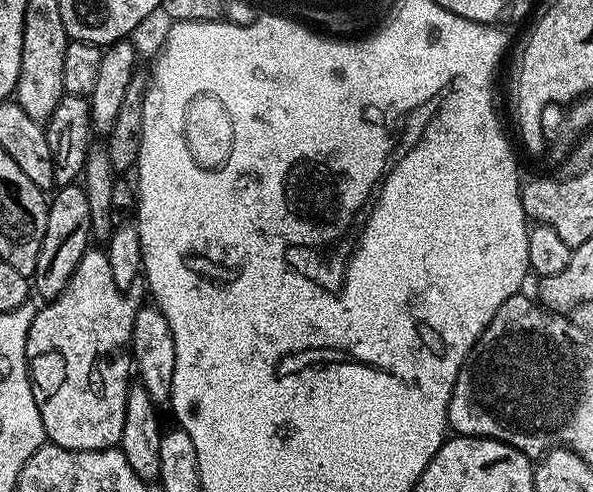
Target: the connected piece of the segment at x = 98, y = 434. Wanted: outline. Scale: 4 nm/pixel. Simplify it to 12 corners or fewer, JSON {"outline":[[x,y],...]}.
{"outline":[[102,249],[34,313],[46,439],[120,443],[135,313]]}

